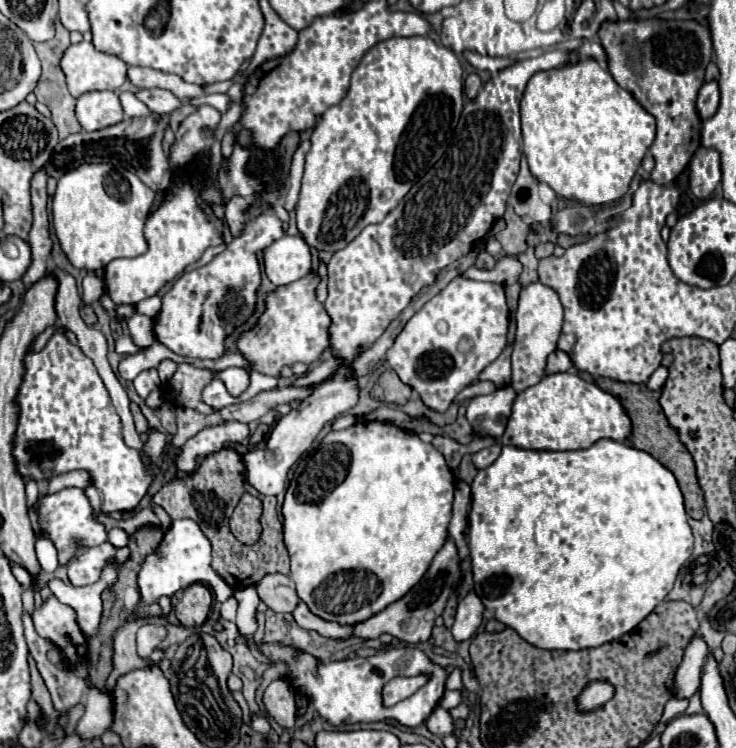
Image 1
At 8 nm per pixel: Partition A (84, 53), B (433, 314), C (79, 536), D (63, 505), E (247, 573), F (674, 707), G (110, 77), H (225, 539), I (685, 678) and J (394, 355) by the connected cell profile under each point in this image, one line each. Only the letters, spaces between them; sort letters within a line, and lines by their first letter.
A G
B J
C D
E H
F
I

